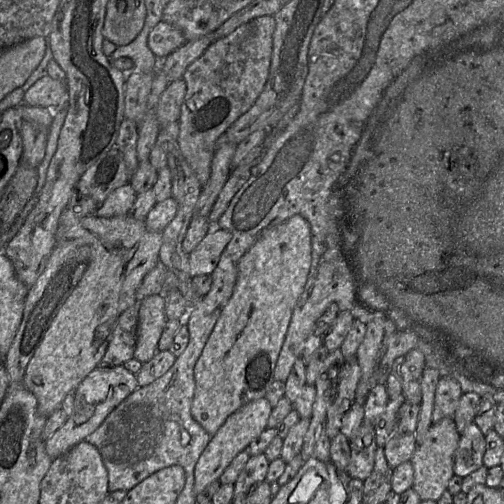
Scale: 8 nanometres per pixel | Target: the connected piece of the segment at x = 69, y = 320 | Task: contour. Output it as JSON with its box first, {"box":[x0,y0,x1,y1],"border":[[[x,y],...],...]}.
{"box":[22,214,162,417],"border":[[[92,214],[74,224],[66,232],[66,240],[62,241],[87,244],[92,250],[92,255],[81,280],[52,320],[25,371],[22,383],[36,397],[37,410],[44,417],[49,417],[60,408],[65,396],[75,391],[77,386],[101,365],[119,316],[135,303],[140,303],[136,301],[136,291],[145,275],[159,261],[162,232],[149,231],[145,221],[136,220],[128,214],[111,218]]]}

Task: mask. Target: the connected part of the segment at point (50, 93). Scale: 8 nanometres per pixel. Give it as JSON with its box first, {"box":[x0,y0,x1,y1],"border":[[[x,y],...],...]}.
{"box":[22,75,67,108],"border":[[[46,75],[26,91],[22,104],[32,107],[56,108],[67,91],[67,82],[54,80]]]}

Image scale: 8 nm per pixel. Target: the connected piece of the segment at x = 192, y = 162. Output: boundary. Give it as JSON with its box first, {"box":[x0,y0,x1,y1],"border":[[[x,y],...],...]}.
{"box":[179,16,275,187],"border":[[[262,16],[214,40],[185,70],[186,93],[179,119],[179,148],[203,187],[209,180],[218,139],[262,92],[269,75],[275,31],[274,16]]]}

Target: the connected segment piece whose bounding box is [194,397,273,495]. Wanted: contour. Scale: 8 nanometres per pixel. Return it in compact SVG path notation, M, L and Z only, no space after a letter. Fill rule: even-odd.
M265 397L251 401L232 413L213 435L194 469L194 493L200 494L210 483L219 480L233 459L267 429L272 406Z

